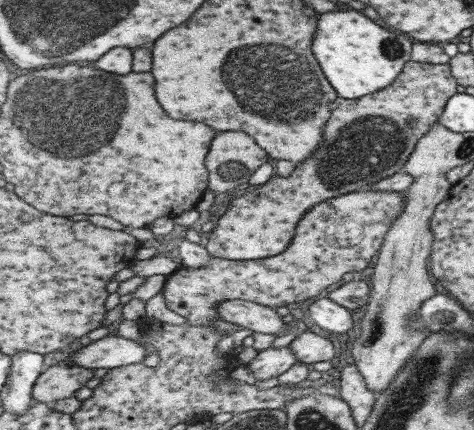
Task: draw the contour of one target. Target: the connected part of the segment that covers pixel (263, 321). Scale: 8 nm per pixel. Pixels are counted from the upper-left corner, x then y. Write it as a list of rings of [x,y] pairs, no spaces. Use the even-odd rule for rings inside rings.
[[[228,299],[220,305],[220,316],[228,322],[262,334],[280,336],[288,328],[277,308],[244,299]]]

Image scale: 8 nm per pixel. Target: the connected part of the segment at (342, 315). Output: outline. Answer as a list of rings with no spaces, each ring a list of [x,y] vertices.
[[[327,297],[312,303],[309,312],[312,322],[314,321],[320,328],[336,332],[343,337],[346,337],[346,332],[354,326],[350,310]]]

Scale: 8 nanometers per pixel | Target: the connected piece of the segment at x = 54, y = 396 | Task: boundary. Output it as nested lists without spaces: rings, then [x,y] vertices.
[[[63,361],[50,367],[37,382],[34,389],[35,401],[55,404],[58,400],[72,398],[80,388],[94,378],[96,369],[80,367]]]

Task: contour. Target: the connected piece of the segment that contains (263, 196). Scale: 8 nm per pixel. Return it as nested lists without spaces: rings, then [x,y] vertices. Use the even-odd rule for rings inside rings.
[[[410,60],[404,65],[396,80],[385,89],[362,98],[338,98],[330,106],[331,118],[327,121],[323,144],[315,151],[312,159],[298,165],[288,178],[271,178],[260,188],[236,199],[232,207],[218,220],[216,228],[211,231],[206,247],[214,257],[236,261],[260,260],[284,254],[294,242],[294,236],[304,217],[320,202],[356,191],[368,191],[370,185],[401,173],[420,138],[439,122],[446,102],[454,94],[458,94],[458,84],[450,72],[449,64],[428,64]]]

